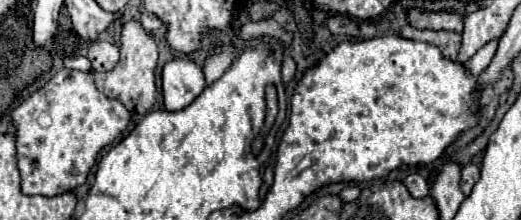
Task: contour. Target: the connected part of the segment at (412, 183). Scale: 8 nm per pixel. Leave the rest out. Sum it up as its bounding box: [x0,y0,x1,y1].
[405,174,429,198]

